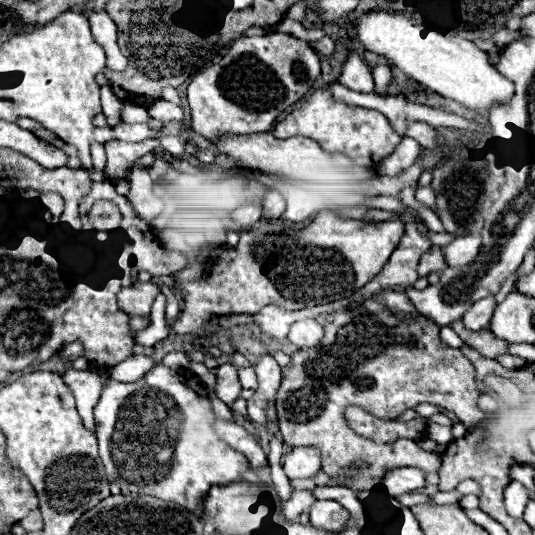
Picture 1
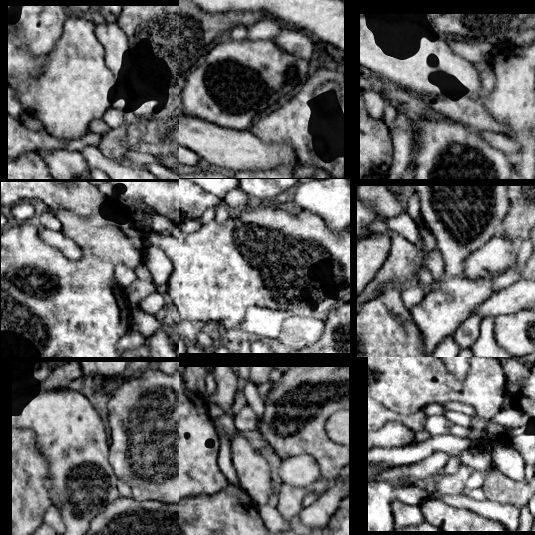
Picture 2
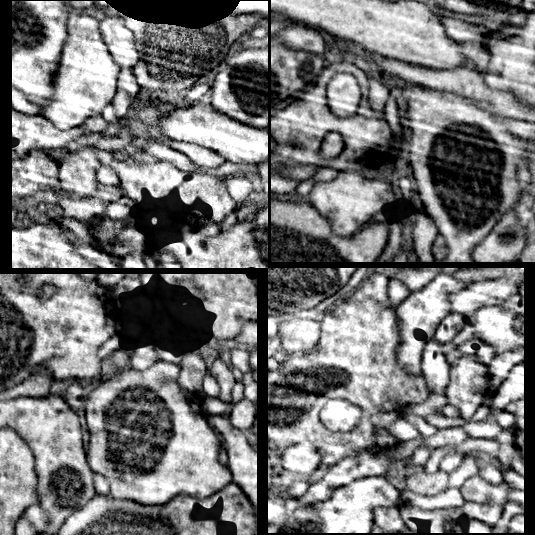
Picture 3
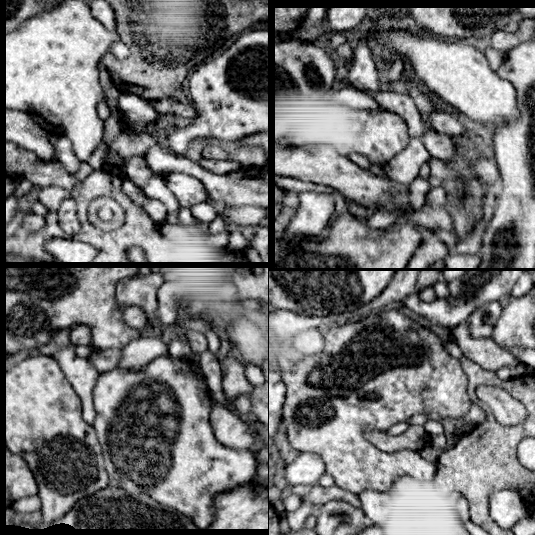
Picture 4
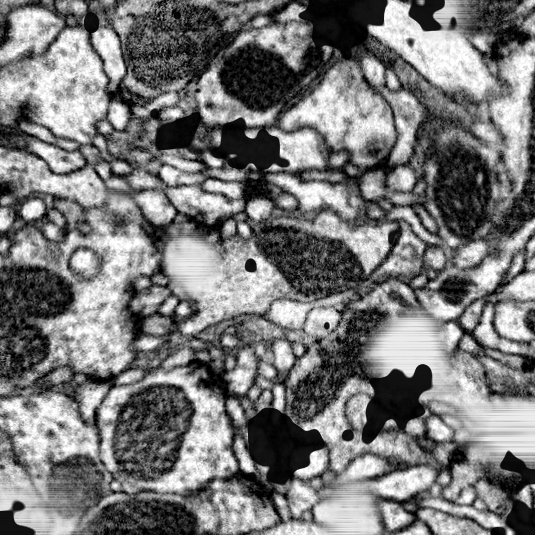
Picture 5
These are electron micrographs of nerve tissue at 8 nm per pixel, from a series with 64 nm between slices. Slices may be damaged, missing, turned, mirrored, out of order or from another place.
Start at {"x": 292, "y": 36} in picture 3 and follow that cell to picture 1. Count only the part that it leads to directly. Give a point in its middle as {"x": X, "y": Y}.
{"x": 326, "y": 47}

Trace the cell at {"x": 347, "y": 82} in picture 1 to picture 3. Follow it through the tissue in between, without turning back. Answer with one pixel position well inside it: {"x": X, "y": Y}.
{"x": 378, "y": 93}

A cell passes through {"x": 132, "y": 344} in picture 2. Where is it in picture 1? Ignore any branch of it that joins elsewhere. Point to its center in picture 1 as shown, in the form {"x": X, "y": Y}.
{"x": 159, "y": 330}

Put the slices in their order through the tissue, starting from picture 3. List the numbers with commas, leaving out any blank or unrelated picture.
3, 2, 5, 1, 4

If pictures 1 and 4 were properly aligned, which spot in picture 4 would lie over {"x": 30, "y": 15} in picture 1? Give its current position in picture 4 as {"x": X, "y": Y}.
{"x": 31, "y": 0}

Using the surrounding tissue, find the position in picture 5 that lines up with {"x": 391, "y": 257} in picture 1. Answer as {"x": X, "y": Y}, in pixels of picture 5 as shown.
{"x": 394, "y": 253}

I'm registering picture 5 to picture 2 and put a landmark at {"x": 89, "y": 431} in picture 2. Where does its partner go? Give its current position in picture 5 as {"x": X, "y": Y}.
{"x": 79, "y": 431}

